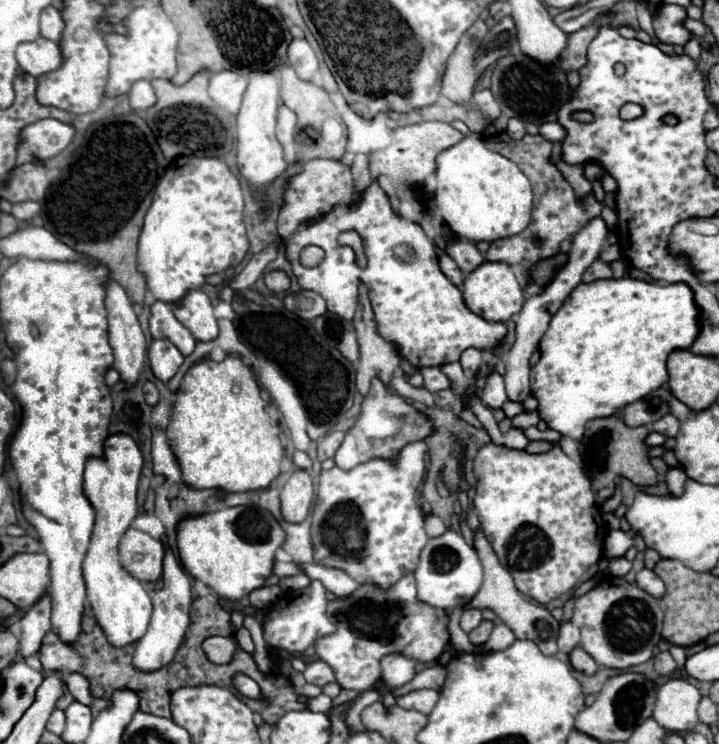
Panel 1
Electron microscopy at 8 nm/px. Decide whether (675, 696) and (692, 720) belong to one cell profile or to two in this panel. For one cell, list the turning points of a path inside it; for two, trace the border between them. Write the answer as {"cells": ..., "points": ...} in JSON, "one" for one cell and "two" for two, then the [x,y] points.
{"cells":"one","points":[[683,708]]}

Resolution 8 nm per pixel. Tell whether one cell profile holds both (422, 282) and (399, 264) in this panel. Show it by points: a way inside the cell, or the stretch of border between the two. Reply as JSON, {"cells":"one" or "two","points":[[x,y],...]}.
{"cells":"one","points":[[407,274]]}

